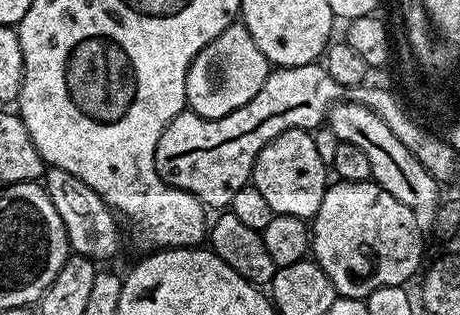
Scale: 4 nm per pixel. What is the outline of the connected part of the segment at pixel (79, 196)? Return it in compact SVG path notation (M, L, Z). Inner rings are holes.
M48 166L42 175L44 191L50 196L58 216L62 216L62 224L66 228L68 245L72 254L81 254L91 258L97 264L104 264L120 250L120 226L117 215L104 203L102 196L94 192L78 176L70 176L66 168Z

